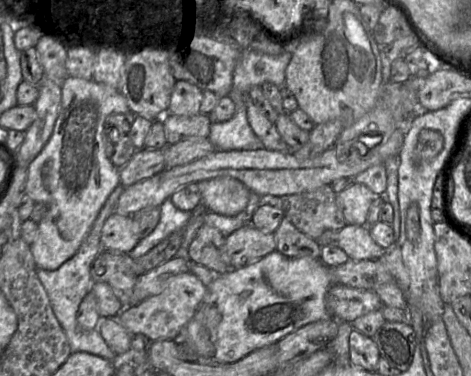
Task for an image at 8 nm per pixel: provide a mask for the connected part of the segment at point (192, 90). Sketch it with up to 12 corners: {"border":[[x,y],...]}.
{"border":[[176,81],[167,113],[200,114],[203,91],[196,85]]}

